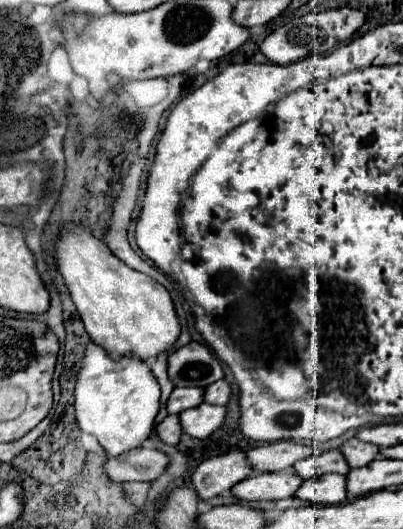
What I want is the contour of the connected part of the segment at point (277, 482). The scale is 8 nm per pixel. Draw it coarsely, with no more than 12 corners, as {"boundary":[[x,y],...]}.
{"boundary":[[292,469],[240,481],[242,501],[294,497],[304,479]]}

